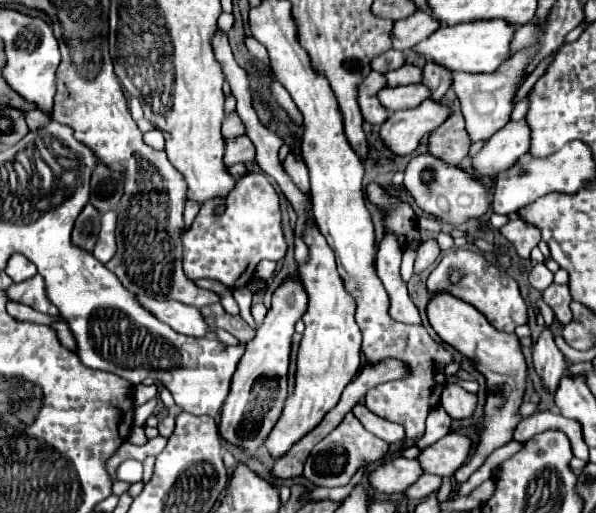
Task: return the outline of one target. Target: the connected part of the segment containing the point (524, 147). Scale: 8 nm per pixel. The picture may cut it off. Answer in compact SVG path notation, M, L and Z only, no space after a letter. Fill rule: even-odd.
M510 121L496 135L488 139L482 151L478 151L472 161L478 175L488 177L496 175L502 169L508 169L516 157L524 155L530 149L530 133L526 121Z

